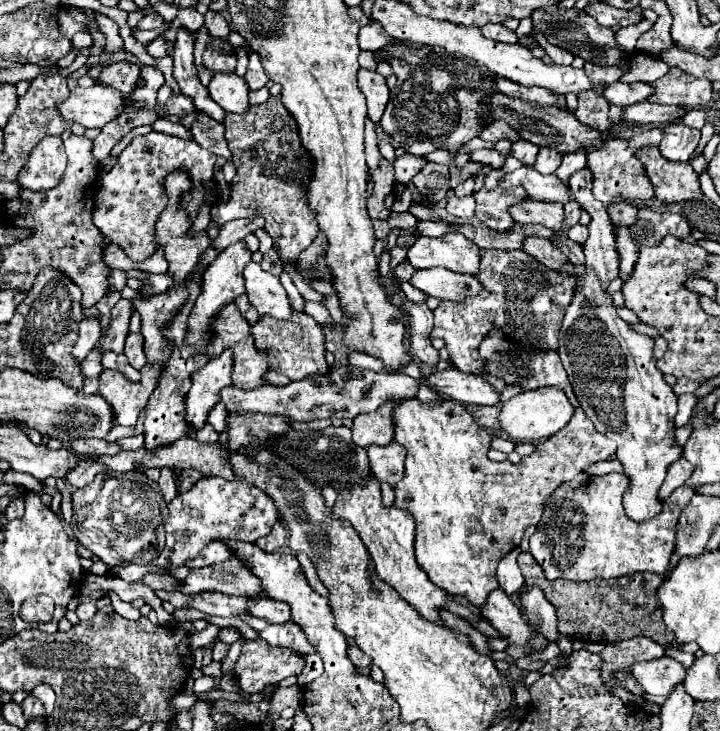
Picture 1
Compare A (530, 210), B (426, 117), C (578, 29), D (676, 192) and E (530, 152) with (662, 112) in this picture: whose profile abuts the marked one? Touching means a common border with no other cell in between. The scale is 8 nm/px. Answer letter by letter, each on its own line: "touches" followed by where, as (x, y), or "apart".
A: apart
B: apart
C: apart
D: apart
E: apart

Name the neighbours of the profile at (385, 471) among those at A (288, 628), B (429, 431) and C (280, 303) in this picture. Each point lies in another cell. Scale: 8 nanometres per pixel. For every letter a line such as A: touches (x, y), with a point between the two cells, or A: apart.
A: apart
B: touches (404, 460)
C: apart

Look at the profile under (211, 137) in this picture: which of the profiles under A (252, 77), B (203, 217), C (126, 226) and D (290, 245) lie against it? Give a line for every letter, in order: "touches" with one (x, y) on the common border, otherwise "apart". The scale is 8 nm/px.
A: apart
B: apart
C: touches (205, 148)
D: touches (226, 142)

